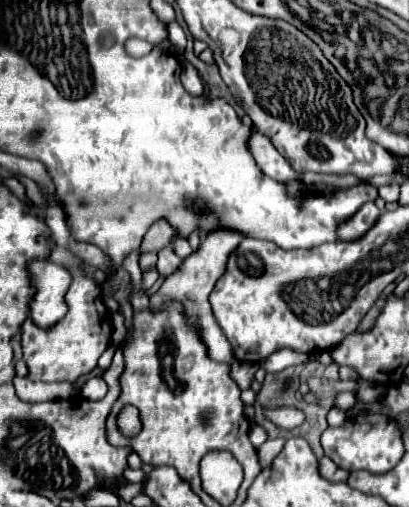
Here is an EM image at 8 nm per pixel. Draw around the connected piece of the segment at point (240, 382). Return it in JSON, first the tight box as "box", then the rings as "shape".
{"box":[229,360,257,390],"shape":[[[235,360],[233,366],[231,366],[231,370],[229,370],[229,374],[231,374],[231,378],[237,382],[237,386],[239,386],[241,390],[245,390],[245,388],[251,386],[251,380],[253,380],[255,370],[257,370],[257,364],[247,364],[247,362]]]}

